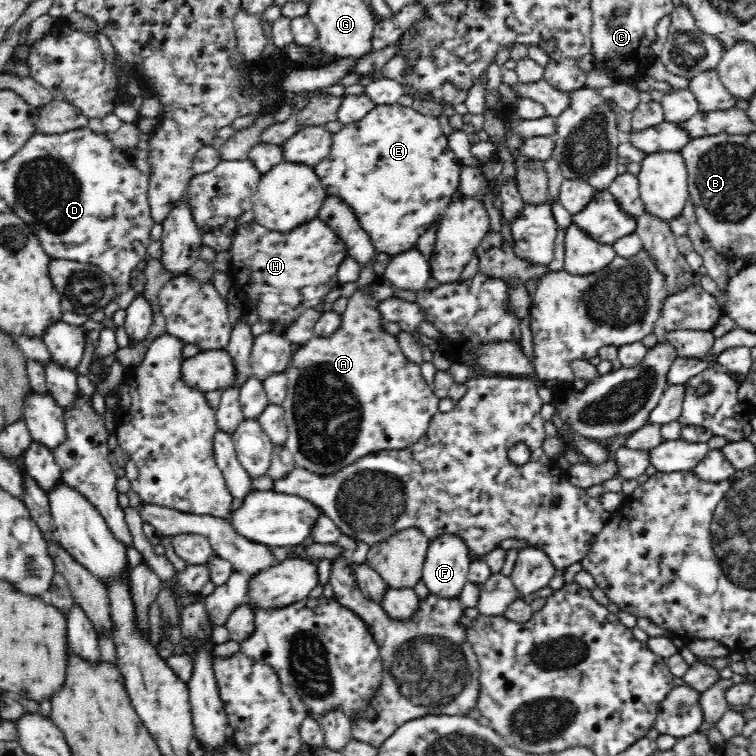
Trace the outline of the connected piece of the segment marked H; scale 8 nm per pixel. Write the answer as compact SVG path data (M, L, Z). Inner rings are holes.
M318 217L284 233L272 232L256 224L255 221L244 224L234 234L234 240L232 240L229 251L231 254L229 272L234 279L232 286L241 296L244 296L243 302L246 311L256 314L257 321L260 324L268 324L271 332L284 337L287 336L288 328L304 310L320 304L324 296L334 286L340 284L337 272L347 255L344 242Z

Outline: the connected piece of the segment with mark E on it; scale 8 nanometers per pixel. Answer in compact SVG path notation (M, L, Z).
M399 103L380 104L362 120L332 134L331 142L328 157L314 167L327 197L336 197L352 209L357 223L372 239L378 253L394 256L414 249L418 237L444 214L451 195L459 186L463 166L448 147L448 139L442 134L438 119L420 115L412 107Z

